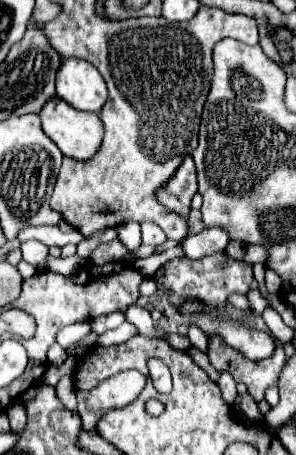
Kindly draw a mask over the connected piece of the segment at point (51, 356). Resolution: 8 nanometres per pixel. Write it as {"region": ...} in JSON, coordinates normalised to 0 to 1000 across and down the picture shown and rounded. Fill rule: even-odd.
{"region":[[[182,752],[182,756],[169,760],[169,769],[162,769],[162,796],[169,796],[176,804],[209,804],[216,791],[223,791],[216,765],[209,765],[196,752]]]}

